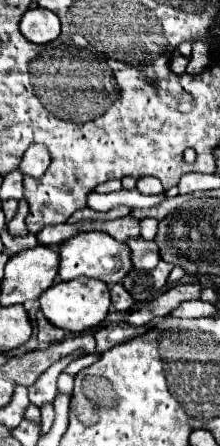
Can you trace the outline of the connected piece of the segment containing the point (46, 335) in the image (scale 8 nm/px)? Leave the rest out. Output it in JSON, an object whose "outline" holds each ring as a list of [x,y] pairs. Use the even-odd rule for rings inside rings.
{"outline":[[[37,313],[37,327],[39,327],[39,343],[41,345],[51,345],[51,343],[57,343],[57,341],[63,341],[65,339],[65,331],[51,325],[43,313]]]}

